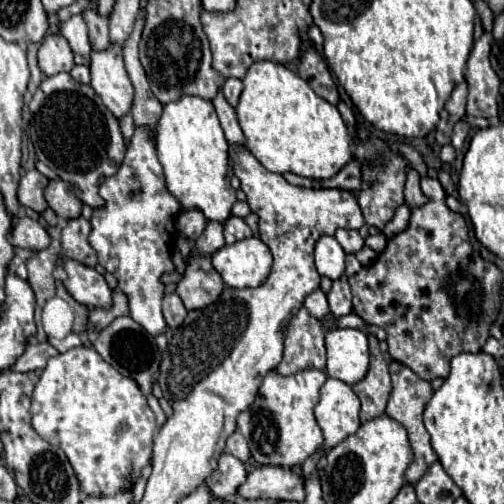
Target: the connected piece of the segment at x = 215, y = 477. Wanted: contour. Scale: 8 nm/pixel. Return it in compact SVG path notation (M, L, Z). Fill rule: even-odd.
M222 454L218 460L218 468L204 480L204 484L210 488L214 496L226 500L236 494L244 478L246 478L244 464L232 454Z

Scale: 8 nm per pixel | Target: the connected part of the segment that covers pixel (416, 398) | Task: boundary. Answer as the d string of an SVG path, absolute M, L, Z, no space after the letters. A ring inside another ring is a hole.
M390 360L390 374L392 374L392 394L390 394L390 400L388 400L388 406L386 406L386 414L390 418L394 418L396 422L400 422L408 432L408 440L410 440L410 446L412 446L414 460L410 462L410 466L406 470L406 480L410 484L416 484L418 478L424 474L424 470L428 470L428 466L438 460L436 452L430 446L430 434L428 434L428 430L424 428L424 422L422 422L424 406L426 406L428 398L432 398L434 390L432 390L428 380L422 380L412 368L408 368L402 362Z

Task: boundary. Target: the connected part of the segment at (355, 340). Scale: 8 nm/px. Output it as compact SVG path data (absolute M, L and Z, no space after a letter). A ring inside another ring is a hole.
M332 328L326 332L328 364L326 374L348 386L360 382L368 372L368 334L352 328Z

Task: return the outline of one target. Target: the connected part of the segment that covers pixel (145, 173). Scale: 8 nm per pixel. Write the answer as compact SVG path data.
M136 126L134 136L126 142L126 154L118 172L100 184L100 196L104 198L104 206L94 210L90 246L96 250L98 262L116 276L118 290L128 298L132 320L156 336L166 330L162 316L162 276L174 272L170 244L176 232L176 214L180 214L182 206L166 188L148 126Z

